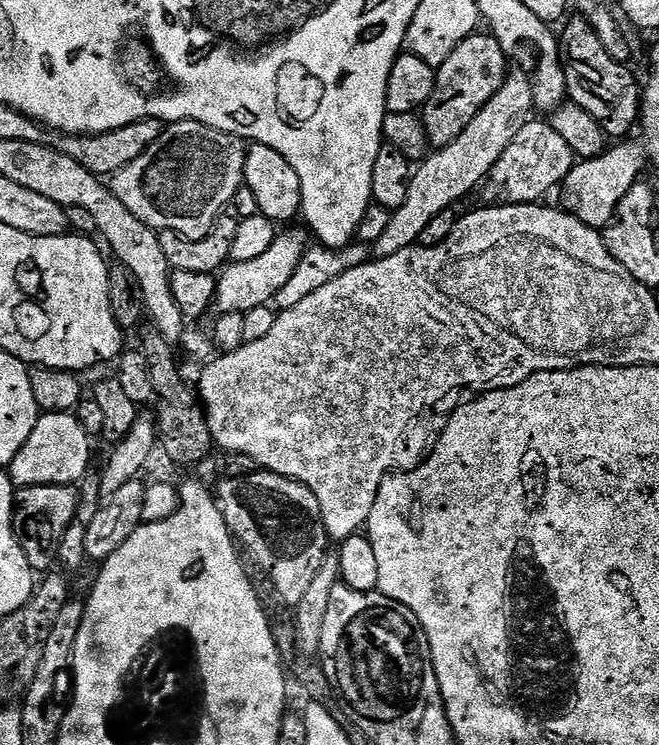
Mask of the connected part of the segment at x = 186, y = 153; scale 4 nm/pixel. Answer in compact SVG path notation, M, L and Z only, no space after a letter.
M178 120L169 123L163 134L146 150L146 154L138 154L134 162L118 170L110 178L112 193L146 226L155 228L160 232L174 230L179 236L187 240L201 240L211 234L217 227L216 219L220 211L236 196L236 191L241 191L244 184L244 167L248 149L245 141L239 136L231 136L222 130L214 130L202 122L193 120Z

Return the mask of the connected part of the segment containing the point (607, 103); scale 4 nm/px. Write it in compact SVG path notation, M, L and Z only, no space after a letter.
M575 18L576 20L569 19L567 23L563 25L564 33L561 31L559 33L558 39L560 41L560 63L564 66L564 73L566 74L566 86L568 87L567 99L573 104L582 106L582 110L586 110L586 114L590 114L598 122L598 126L602 126L605 137L612 138L612 136L620 136L616 138L624 138L628 131L635 129L637 127L638 121L640 119L640 106L642 103L642 84L641 81L636 81L636 76L631 72L629 65L627 63L617 63L614 57L611 57L609 53L606 52L606 46L603 45L603 38L594 29L591 28L590 22L583 18Z

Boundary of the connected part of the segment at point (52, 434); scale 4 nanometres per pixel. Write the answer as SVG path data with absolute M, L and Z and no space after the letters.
M45 412L34 426L34 434L26 438L26 446L14 454L6 471L17 489L51 484L79 485L92 464L93 437L88 436L82 423L70 412Z

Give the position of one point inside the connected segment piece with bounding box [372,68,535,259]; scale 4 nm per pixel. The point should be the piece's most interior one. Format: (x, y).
(449, 173)

